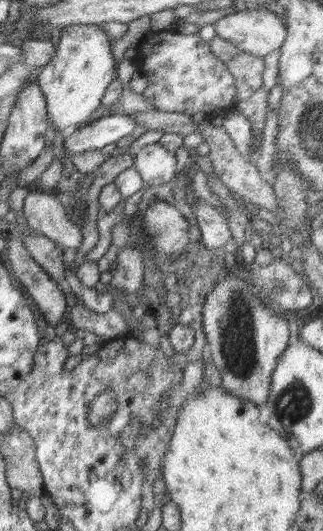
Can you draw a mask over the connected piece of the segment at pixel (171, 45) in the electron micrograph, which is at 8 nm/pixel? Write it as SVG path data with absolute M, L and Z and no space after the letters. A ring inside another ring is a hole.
M175 30L156 32L150 34L152 40L152 52L140 54L142 67L139 69L145 74L148 85L141 93L152 105L152 108L163 112L194 115L198 112L210 114L214 110L231 109L237 104L234 79L228 67L210 51L210 44L204 41L198 33L181 34Z

